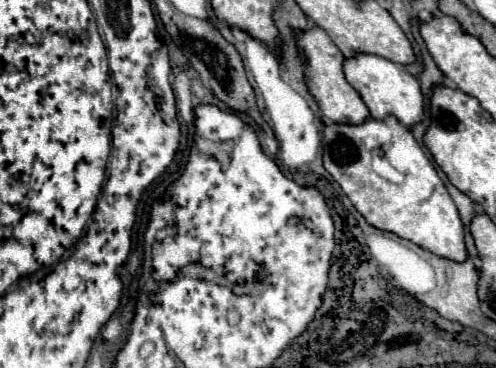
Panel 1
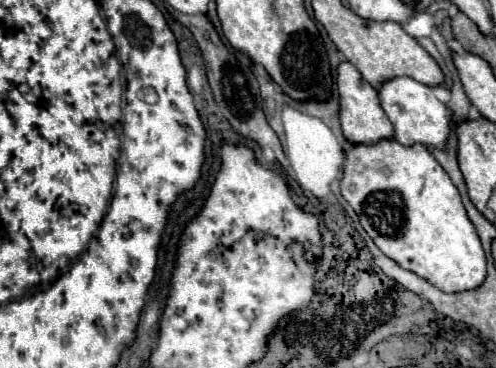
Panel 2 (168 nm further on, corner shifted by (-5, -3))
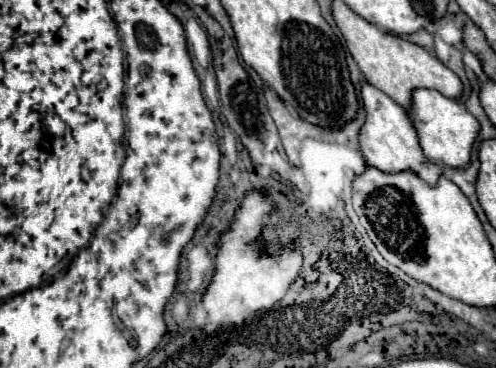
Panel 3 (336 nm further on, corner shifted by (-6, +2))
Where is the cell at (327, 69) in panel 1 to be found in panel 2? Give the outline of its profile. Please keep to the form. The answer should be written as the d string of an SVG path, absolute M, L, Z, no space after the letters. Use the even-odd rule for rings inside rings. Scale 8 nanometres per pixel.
M341 62L337 66L337 90L339 90L339 106L341 106L339 122L343 128L343 136L349 142L373 144L379 142L381 138L393 138L393 126L379 104L377 90L367 80L363 80L359 70L351 62Z

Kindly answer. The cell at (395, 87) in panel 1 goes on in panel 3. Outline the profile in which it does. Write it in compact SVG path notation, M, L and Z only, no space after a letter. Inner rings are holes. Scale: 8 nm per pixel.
M418 89L414 91L412 107L408 113L414 121L414 127L418 131L420 145L426 157L452 169L462 169L470 165L472 147L480 133L480 123L468 113L464 103L442 97L438 91L432 91L432 89Z

